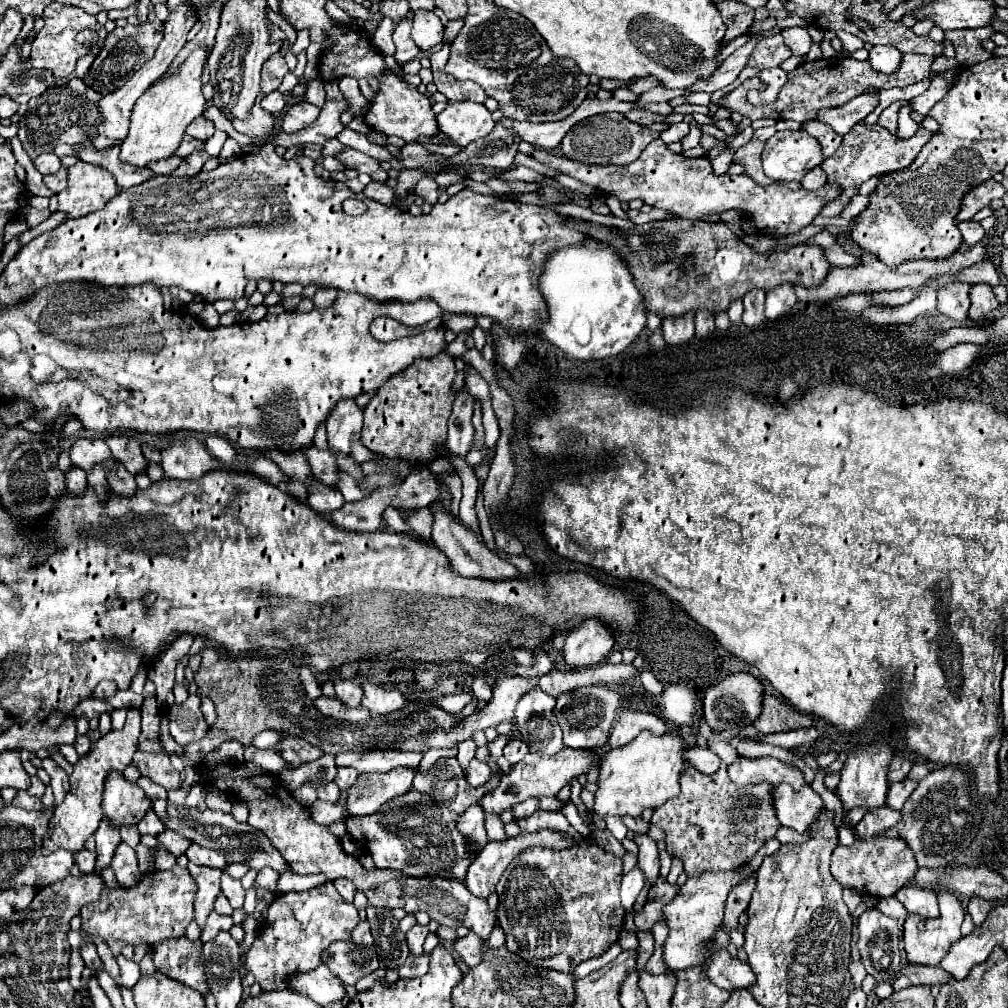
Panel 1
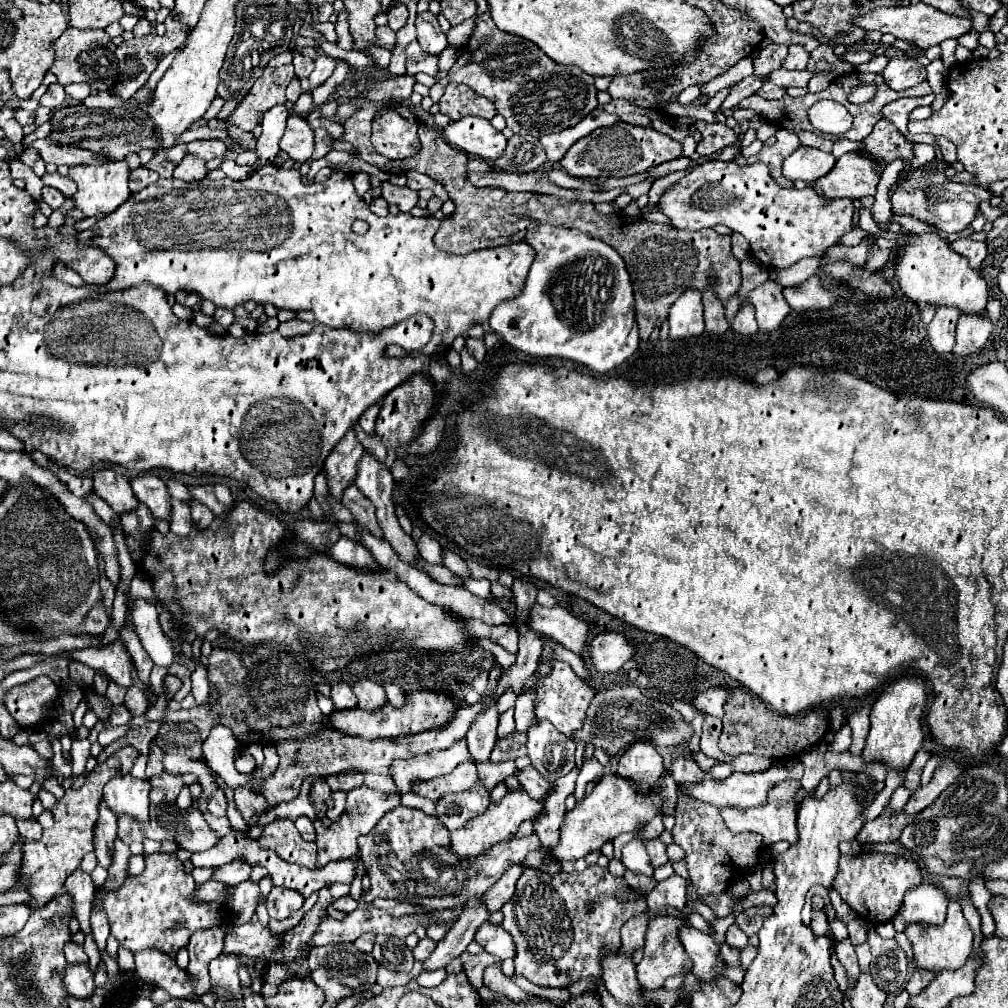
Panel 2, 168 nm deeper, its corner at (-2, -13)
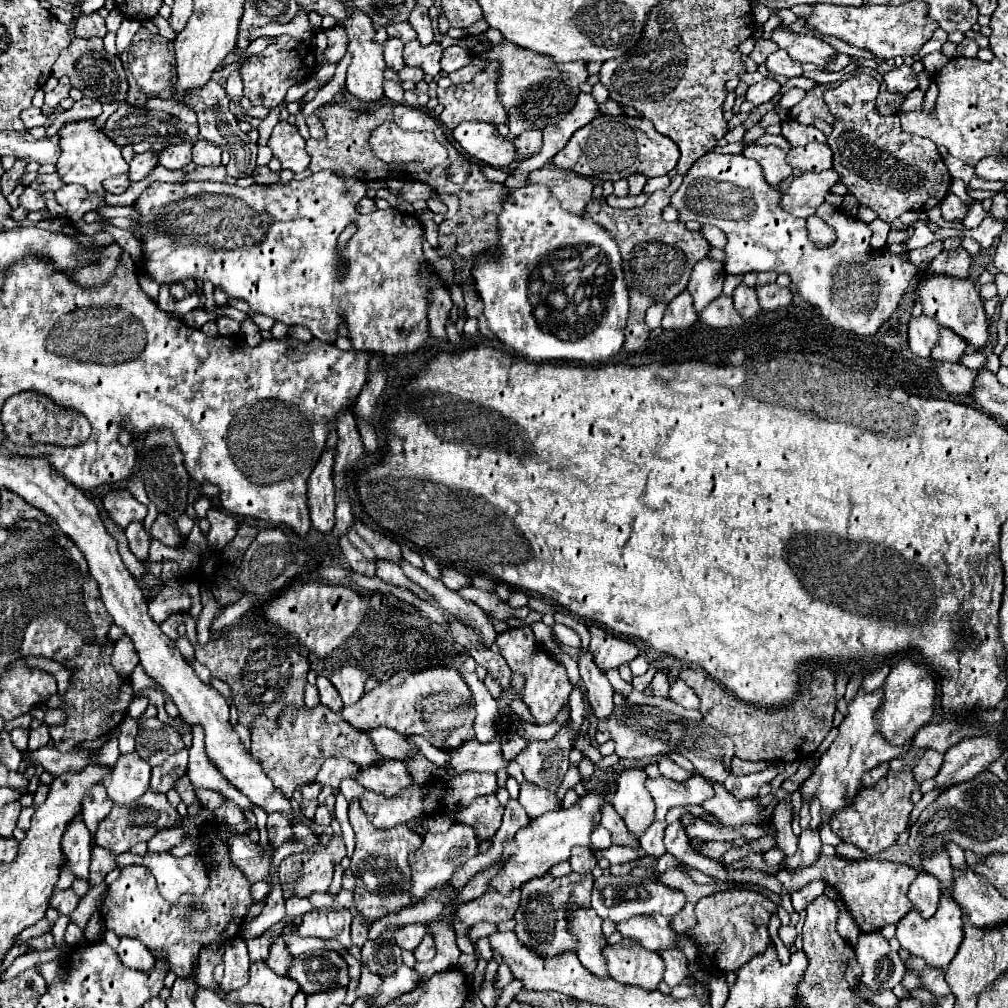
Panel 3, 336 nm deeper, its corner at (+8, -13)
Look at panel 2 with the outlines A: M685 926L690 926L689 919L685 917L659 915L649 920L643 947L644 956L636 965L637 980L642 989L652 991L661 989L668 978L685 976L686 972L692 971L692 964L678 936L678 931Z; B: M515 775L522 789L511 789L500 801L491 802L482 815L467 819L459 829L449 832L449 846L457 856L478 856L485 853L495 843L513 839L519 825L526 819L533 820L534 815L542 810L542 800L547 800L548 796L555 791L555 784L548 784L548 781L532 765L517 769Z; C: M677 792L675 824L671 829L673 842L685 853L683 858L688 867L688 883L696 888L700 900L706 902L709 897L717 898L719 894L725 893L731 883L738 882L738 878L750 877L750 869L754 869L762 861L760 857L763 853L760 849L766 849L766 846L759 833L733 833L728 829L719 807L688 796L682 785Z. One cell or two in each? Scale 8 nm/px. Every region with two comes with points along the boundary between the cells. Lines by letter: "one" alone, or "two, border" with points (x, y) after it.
A: one
B: two, border (549, 784), (547, 792), (538, 799), (530, 796), (523, 787)
C: one

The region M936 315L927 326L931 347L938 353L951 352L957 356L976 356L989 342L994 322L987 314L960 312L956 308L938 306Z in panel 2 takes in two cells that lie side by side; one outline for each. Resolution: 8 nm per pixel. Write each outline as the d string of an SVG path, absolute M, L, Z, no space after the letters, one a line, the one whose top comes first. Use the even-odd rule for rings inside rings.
M938 306L936 315L927 326L927 337L931 347L938 353L951 352L955 344L957 321L961 312L952 307Z
M961 312L951 353L968 358L971 357L970 353L976 356L977 352L981 351L989 342L992 330L994 330L994 322L987 314Z

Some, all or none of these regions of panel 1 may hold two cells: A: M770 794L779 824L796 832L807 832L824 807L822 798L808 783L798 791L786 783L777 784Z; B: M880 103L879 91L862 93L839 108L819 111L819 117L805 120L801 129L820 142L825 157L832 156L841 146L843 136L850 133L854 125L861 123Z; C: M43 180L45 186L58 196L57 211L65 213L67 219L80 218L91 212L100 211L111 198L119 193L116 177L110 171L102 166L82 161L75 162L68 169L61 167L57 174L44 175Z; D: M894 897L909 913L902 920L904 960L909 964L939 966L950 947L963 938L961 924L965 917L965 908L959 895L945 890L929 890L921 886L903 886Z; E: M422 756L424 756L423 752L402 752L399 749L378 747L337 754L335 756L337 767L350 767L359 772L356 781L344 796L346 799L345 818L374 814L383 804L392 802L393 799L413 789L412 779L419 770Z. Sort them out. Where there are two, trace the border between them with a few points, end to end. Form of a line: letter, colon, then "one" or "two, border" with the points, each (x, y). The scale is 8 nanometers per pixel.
A: one
B: two, border (817, 118), (827, 123), (842, 137)
C: two, border (67, 169), (66, 186), (57, 195)
D: two, border (937, 891), (936, 898), (939, 913), (936, 917), (923, 917), (915, 913), (909, 914)
E: two, border (359, 773), (377, 770), (384, 772), (398, 767), (406, 767), (414, 773)

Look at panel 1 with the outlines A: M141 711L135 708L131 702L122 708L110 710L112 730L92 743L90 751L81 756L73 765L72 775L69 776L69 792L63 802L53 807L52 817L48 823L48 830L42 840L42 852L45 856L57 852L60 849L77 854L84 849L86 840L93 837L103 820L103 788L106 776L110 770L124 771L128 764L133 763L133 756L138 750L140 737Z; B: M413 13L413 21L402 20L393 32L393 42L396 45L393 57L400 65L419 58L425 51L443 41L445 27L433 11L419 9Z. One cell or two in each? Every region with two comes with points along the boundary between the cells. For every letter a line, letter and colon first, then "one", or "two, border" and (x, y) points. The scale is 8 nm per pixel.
A: two, border (134, 708), (127, 712), (123, 726), (120, 729), (112, 730)
B: two, border (413, 21), (410, 37), (422, 53)

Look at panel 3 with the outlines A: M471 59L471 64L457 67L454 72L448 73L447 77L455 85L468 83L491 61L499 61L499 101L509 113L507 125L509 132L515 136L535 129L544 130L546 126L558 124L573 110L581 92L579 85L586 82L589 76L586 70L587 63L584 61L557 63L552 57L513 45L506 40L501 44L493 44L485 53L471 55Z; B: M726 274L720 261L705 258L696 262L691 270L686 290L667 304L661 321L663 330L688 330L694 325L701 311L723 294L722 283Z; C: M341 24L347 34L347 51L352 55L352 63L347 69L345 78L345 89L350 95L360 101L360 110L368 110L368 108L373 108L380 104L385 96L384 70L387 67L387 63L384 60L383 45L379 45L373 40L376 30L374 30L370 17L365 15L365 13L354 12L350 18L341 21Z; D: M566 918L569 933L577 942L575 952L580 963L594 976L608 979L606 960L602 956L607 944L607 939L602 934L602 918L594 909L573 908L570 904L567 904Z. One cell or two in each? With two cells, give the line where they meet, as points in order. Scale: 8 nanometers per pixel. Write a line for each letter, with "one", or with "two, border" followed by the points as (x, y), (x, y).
A: one
B: two, border (687, 289), (692, 298), (694, 309), (699, 314)
C: one
D: one

